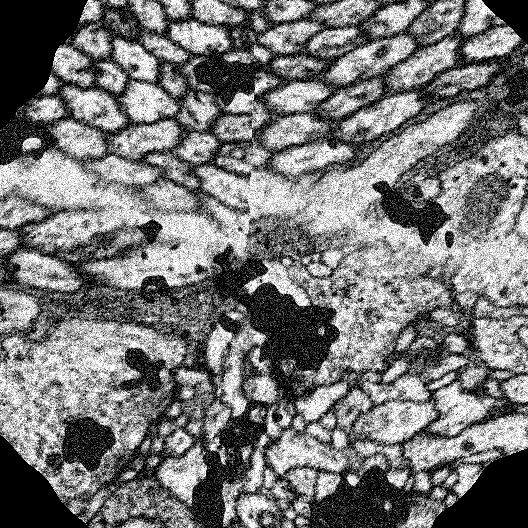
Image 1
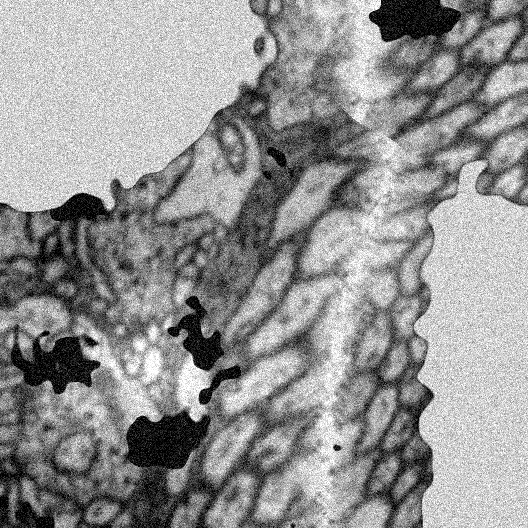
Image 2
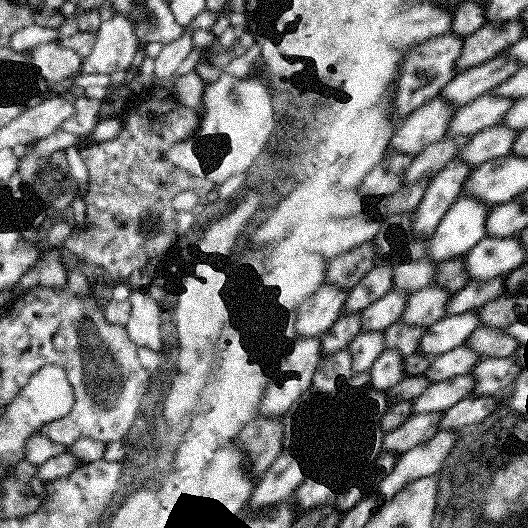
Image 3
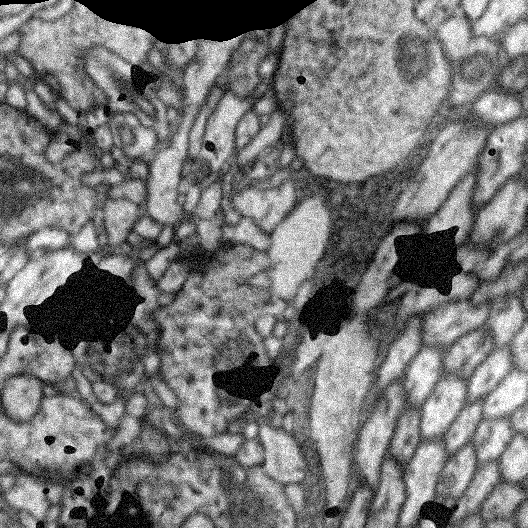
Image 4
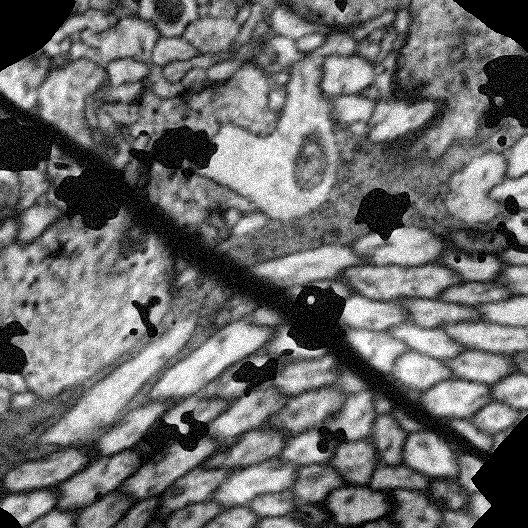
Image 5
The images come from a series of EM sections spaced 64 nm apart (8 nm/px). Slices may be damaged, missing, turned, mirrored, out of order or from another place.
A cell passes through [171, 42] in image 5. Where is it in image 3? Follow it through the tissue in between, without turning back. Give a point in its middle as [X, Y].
[115, 47]

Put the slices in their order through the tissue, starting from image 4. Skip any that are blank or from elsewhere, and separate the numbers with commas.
4, 3, 1, 2, 5

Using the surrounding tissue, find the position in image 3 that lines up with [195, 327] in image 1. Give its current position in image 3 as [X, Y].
[282, 93]

